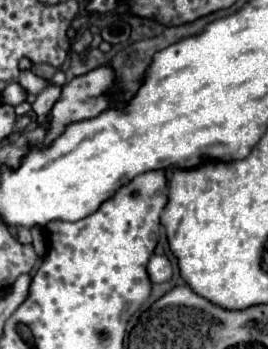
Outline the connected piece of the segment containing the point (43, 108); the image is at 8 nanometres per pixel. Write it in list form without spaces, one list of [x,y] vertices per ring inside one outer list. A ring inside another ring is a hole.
[[[49,84],[41,94],[37,94],[37,100],[33,102],[33,112],[37,114],[37,124],[45,124],[47,120],[47,114],[53,106],[53,102],[57,100],[57,96],[61,94],[61,86],[57,84]]]

